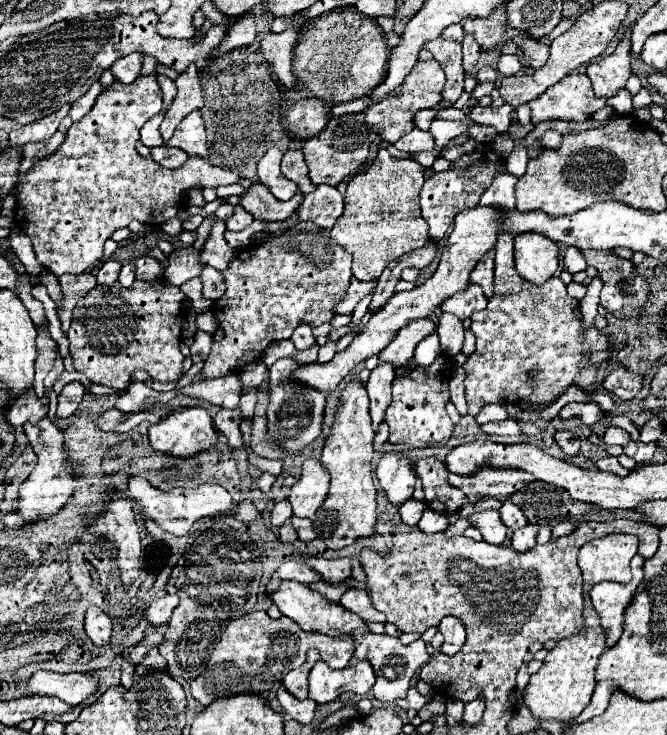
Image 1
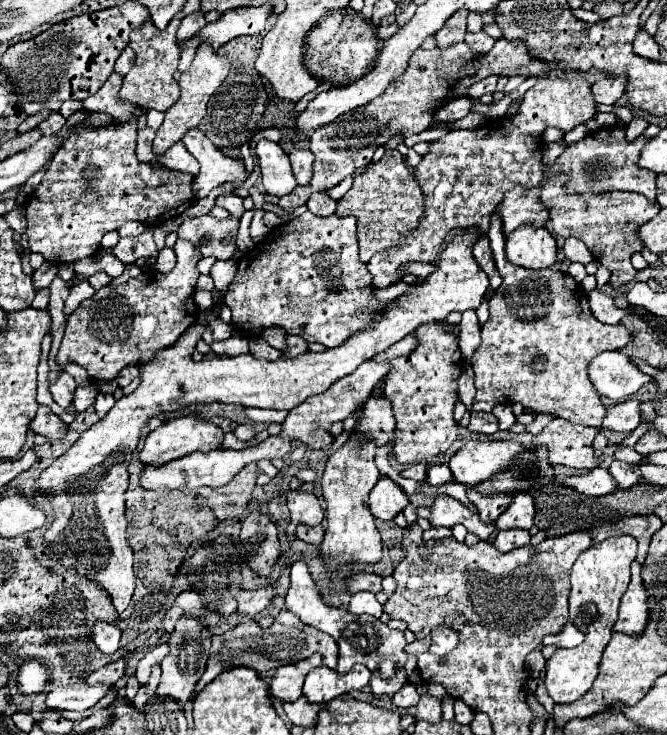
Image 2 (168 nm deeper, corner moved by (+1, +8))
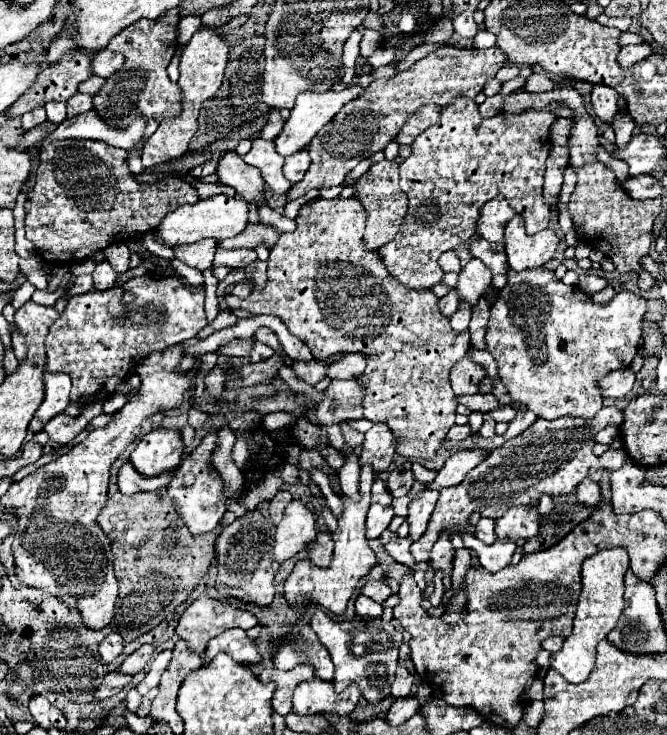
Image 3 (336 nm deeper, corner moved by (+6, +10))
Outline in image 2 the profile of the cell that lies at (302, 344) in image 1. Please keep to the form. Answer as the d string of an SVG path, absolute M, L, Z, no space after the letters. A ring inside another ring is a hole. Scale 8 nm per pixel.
M288 336L286 338L286 350L282 350L284 358L296 358L300 354L304 354L308 350L308 344L304 340L300 340L298 336Z

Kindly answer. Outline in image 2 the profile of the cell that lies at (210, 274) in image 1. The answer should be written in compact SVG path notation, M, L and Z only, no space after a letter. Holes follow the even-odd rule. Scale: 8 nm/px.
M226 260L226 262L216 262L214 266L212 266L212 272L210 272L210 276L212 276L212 280L214 280L214 284L216 284L216 290L226 290L228 286L230 286L230 282L234 280L234 274L236 274L236 270L238 270L238 262L232 262L232 260Z

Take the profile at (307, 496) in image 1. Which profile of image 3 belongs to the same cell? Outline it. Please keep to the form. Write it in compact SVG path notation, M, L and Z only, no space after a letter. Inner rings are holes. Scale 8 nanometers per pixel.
M291 500L285 508L283 520L275 528L273 558L277 562L293 558L315 540L315 534L313 512L301 500Z

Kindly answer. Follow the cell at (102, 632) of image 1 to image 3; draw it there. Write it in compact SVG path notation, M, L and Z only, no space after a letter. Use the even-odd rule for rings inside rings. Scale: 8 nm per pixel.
M109 634L109 636L105 636L105 640L99 644L99 654L101 654L101 658L105 660L105 662L113 662L119 654L121 654L121 650L123 650L123 638L119 636L119 634Z

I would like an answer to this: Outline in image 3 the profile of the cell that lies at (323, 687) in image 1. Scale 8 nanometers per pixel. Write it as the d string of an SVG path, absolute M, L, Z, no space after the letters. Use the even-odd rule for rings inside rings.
M313 678L301 682L293 694L293 710L299 714L351 714L359 702L359 688L351 682L343 692L335 692L331 682Z

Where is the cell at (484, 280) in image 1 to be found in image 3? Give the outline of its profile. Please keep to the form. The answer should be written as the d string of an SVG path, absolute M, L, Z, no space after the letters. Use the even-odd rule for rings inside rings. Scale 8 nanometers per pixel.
M475 238L469 242L469 250L473 258L479 258L493 272L491 284L495 288L503 288L507 282L507 270L509 270L503 244L493 244L483 238Z

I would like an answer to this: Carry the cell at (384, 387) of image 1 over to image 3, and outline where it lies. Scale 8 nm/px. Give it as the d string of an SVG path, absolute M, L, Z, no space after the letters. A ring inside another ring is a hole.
M373 424L369 432L365 432L365 440L361 444L361 454L359 454L359 464L371 464L375 472L387 470L387 466L393 460L397 442L387 424Z

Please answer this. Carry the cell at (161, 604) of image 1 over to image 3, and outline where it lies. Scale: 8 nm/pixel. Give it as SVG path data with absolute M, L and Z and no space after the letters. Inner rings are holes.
M207 596L193 600L177 624L177 636L187 642L189 650L203 654L207 642L229 628L249 630L257 624L257 618L233 604L219 602Z

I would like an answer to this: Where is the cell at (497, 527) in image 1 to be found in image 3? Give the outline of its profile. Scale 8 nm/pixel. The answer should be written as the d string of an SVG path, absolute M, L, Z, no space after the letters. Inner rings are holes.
M427 488L419 498L411 500L409 516L407 516L407 520L411 524L411 532L409 532L411 540L417 540L427 530L427 522L429 522L433 510L435 510L437 498L439 498L439 492Z

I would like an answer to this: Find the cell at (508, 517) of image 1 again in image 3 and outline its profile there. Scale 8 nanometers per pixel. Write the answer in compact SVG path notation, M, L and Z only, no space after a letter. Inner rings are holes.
M537 502L531 506L517 506L509 508L501 518L495 522L497 538L511 538L511 540L529 540L539 534L539 512Z

